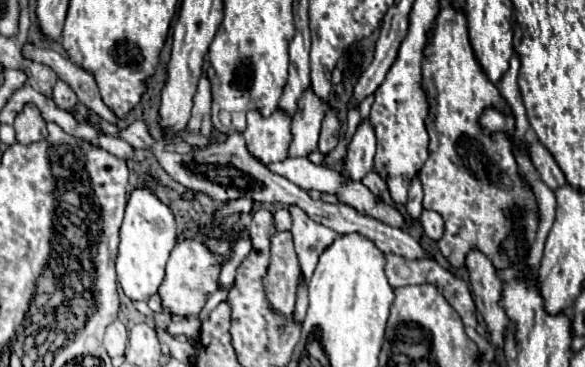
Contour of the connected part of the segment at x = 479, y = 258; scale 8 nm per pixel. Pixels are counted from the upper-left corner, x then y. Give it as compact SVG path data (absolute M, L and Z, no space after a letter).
M471 249L465 257L465 269L469 273L469 283L477 311L483 315L489 327L489 339L495 347L503 347L507 315L499 307L501 281L495 275L495 267L491 259L487 259L487 255Z

